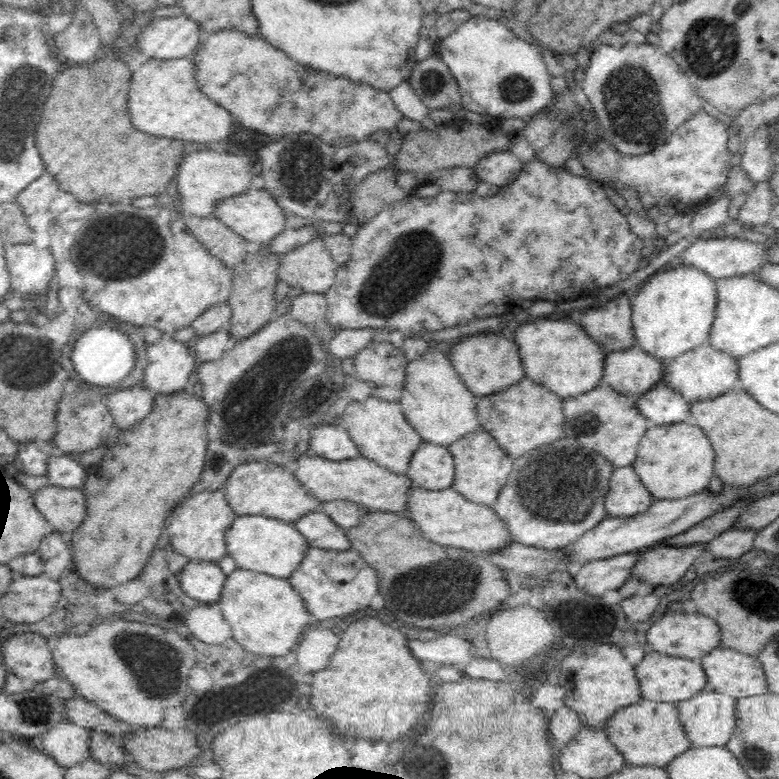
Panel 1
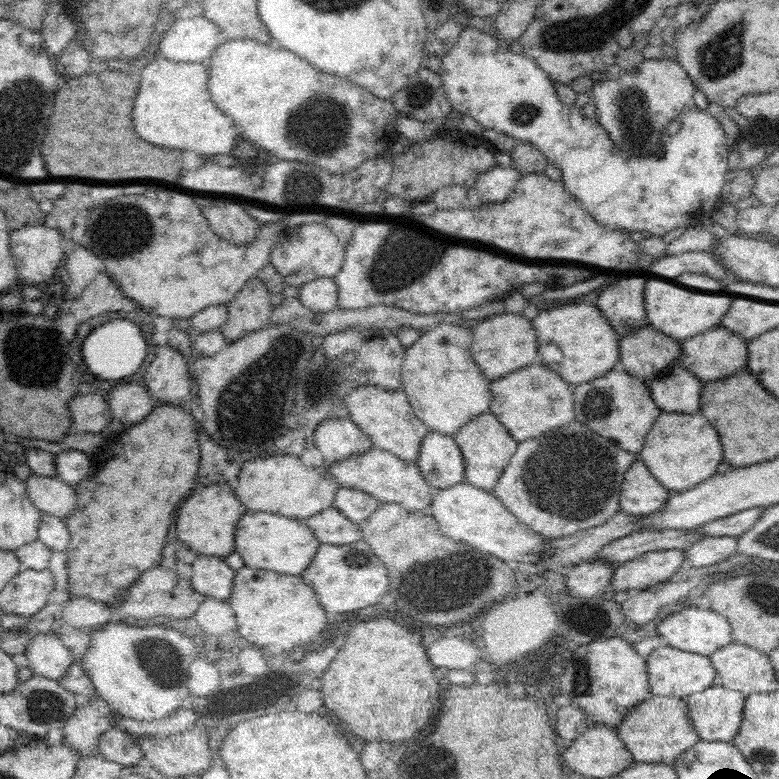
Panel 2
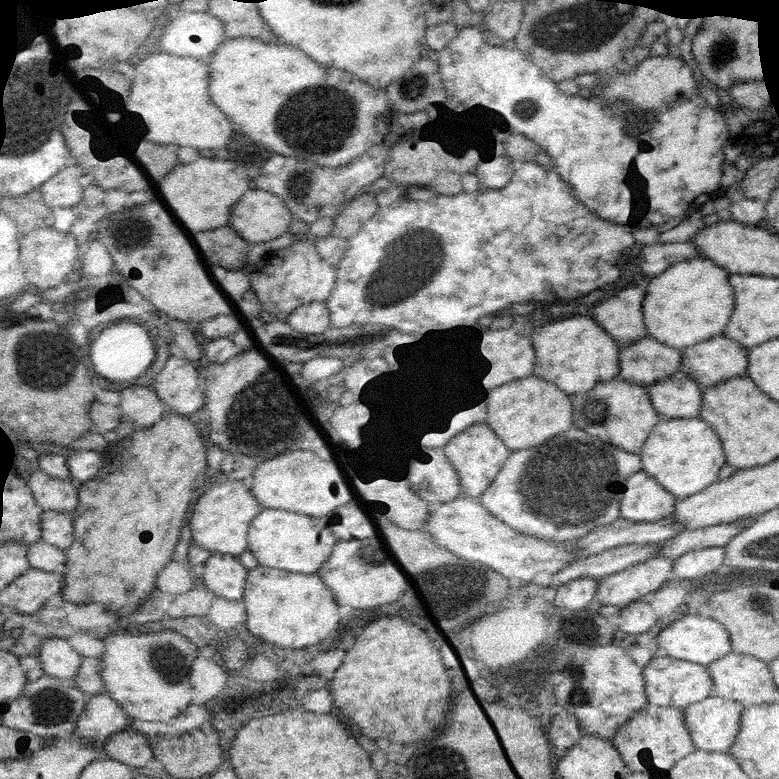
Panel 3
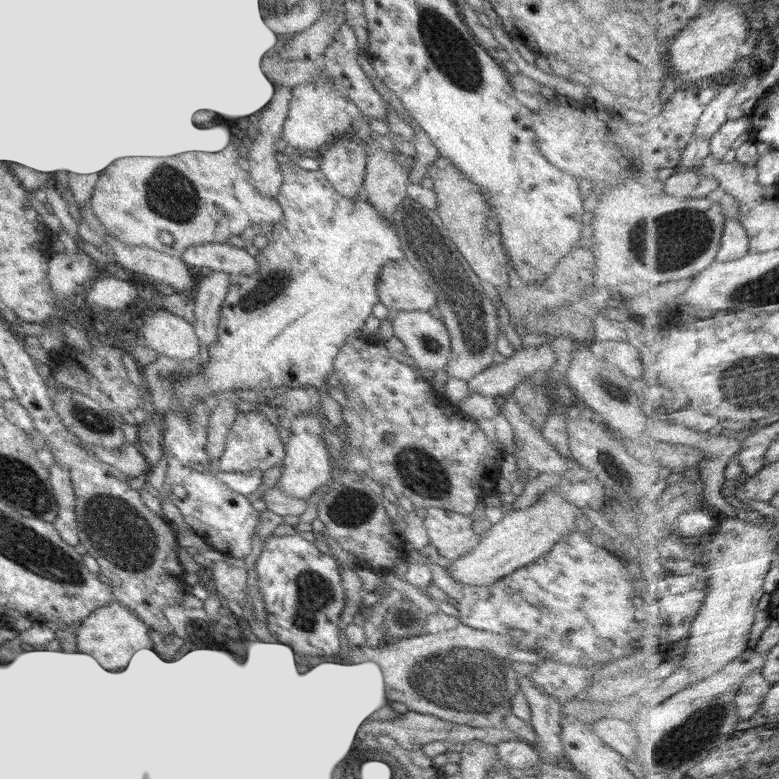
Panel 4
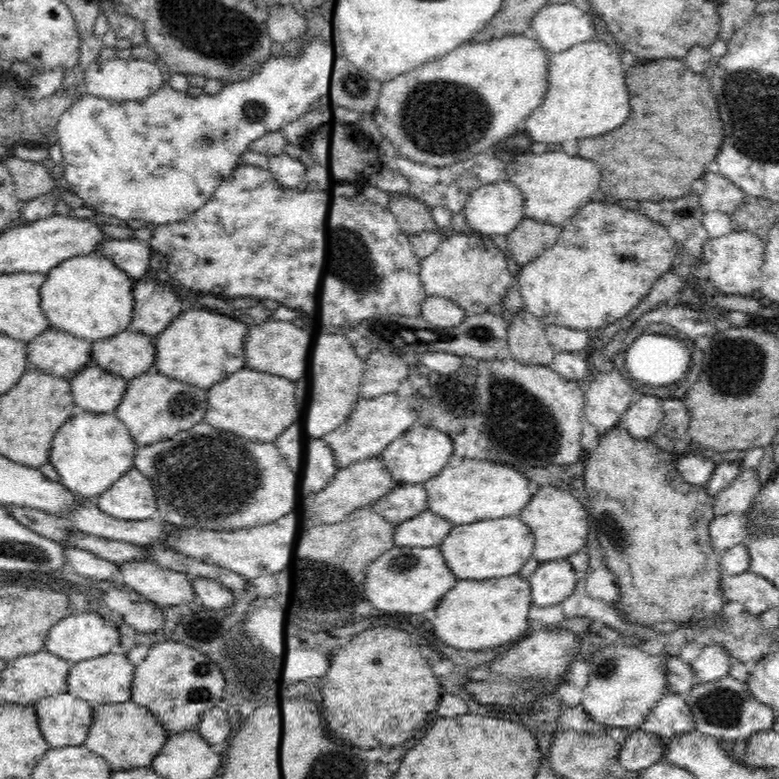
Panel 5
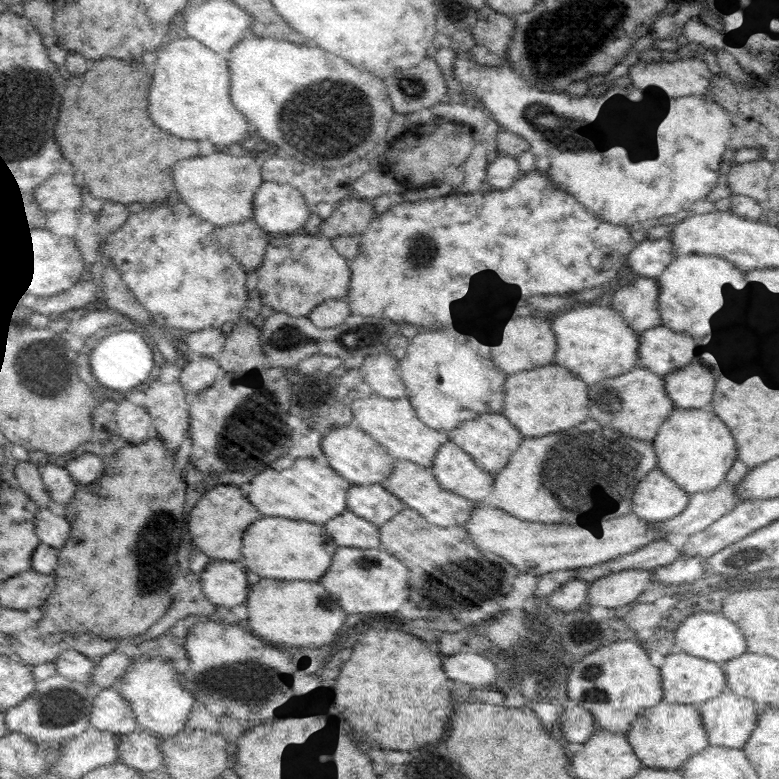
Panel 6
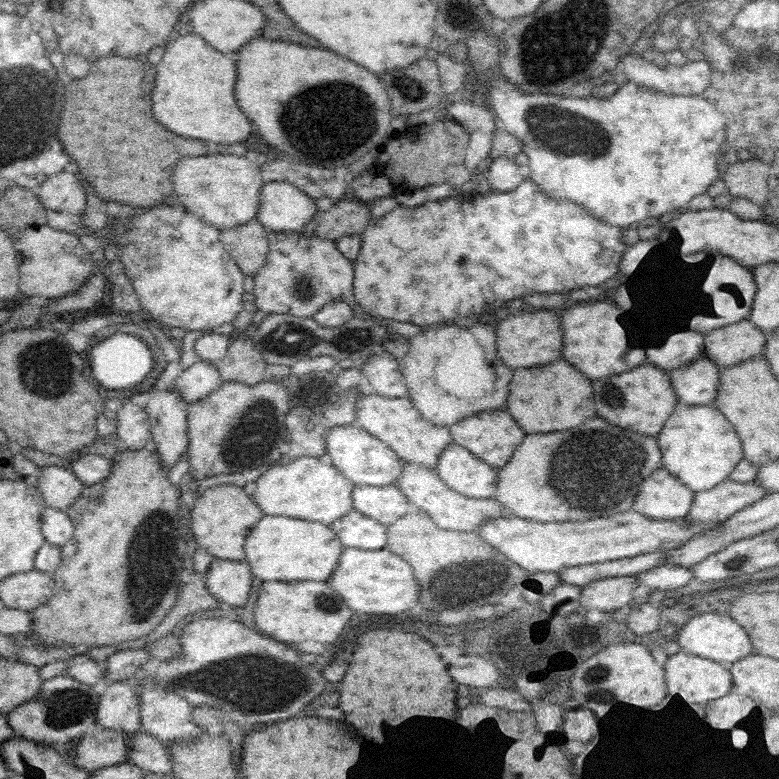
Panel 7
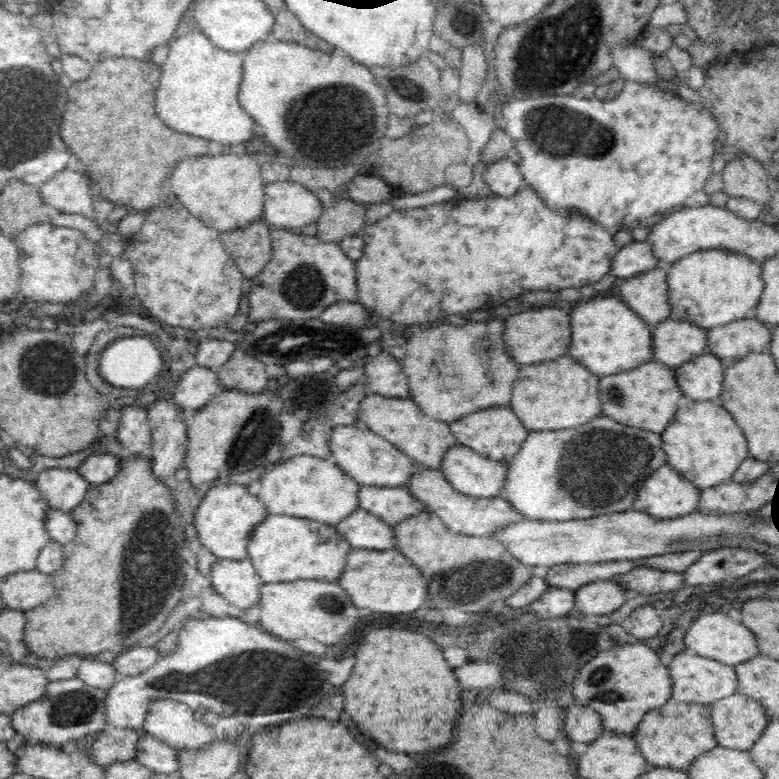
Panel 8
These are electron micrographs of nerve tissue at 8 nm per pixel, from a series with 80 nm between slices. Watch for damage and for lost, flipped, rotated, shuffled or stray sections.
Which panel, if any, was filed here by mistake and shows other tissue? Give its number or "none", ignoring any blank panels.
4

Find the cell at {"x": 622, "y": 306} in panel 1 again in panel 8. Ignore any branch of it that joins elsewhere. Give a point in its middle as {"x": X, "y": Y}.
{"x": 647, "y": 294}

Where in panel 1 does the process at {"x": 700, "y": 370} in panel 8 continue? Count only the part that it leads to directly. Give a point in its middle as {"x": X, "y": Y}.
{"x": 663, "y": 406}

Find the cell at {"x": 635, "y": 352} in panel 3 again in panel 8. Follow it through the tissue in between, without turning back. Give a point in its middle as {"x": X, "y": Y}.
{"x": 675, "y": 343}

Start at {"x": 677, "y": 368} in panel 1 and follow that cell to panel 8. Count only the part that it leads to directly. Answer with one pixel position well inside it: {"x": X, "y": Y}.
{"x": 729, "y": 342}

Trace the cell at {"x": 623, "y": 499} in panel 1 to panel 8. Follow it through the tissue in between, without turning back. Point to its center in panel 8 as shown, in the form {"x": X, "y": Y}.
{"x": 666, "y": 494}

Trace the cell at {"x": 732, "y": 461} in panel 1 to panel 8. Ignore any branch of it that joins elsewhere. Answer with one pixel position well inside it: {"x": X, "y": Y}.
{"x": 774, "y": 414}

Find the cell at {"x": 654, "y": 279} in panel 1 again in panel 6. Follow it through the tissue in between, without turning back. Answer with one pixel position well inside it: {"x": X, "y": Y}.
{"x": 702, "y": 294}

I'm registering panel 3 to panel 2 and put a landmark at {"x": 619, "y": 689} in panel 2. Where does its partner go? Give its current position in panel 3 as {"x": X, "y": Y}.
{"x": 611, "y": 698}

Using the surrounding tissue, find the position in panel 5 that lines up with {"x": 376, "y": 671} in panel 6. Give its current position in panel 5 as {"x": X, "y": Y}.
{"x": 391, "y": 670}

